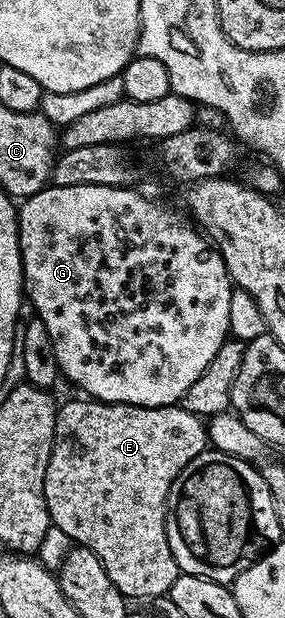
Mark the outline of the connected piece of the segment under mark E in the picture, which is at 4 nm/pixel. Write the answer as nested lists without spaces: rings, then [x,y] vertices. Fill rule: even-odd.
[[[83,400],[84,402],[68,402],[56,411],[56,427],[54,428],[54,444],[50,452],[50,464],[46,468],[46,480],[44,481],[44,495],[46,496],[46,508],[52,517],[52,525],[62,528],[66,536],[72,538],[77,546],[90,548],[98,560],[102,560],[102,568],[106,568],[106,576],[110,576],[112,586],[122,592],[125,599],[149,598],[155,600],[167,595],[168,590],[174,584],[174,580],[181,573],[178,564],[174,560],[174,552],[170,552],[170,544],[166,536],[166,516],[168,515],[168,493],[182,468],[194,460],[209,445],[208,432],[205,419],[197,414],[186,412],[183,406],[127,406],[121,402],[97,402],[95,400]]]

